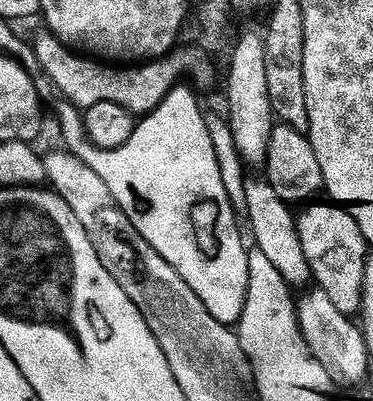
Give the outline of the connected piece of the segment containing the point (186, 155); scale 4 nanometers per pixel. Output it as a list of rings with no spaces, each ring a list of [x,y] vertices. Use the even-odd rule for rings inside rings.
[[[192,86],[172,87],[155,105],[155,109],[145,112],[133,124],[133,132],[127,141],[117,148],[96,147],[88,139],[84,129],[82,112],[74,103],[58,102],[57,127],[61,130],[64,150],[71,152],[79,161],[86,163],[111,189],[111,197],[127,213],[131,225],[139,229],[139,237],[191,285],[191,293],[203,301],[207,313],[226,325],[236,324],[243,313],[247,297],[247,257],[249,251],[241,240],[241,231],[237,228],[237,215],[233,212],[233,203],[229,200],[229,191],[225,188],[225,179],[221,176],[221,163],[217,160],[217,147],[213,144],[213,135],[201,116],[201,107],[193,96]]]

